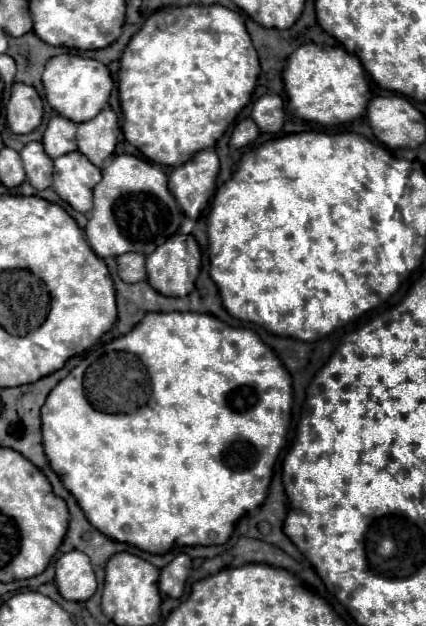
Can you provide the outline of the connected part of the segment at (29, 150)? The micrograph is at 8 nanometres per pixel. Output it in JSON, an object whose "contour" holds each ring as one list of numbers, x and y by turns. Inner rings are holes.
{"contour":[[29,142,21,150,21,160,23,160,23,166,25,166,27,180,35,190,45,190,45,188,51,186,53,160,45,154,41,142]]}

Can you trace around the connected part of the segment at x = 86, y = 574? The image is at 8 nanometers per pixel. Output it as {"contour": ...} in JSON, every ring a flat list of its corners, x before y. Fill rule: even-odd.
{"contour":[[71,550,59,556,55,562,55,584,61,596,67,600,89,600,97,590,97,580,89,556,79,550]]}

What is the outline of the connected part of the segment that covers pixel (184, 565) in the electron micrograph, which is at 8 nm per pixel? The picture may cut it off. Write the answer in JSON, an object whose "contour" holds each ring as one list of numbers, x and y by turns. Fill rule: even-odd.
{"contour":[[177,554,163,570,159,580,159,590,169,598,181,598,185,582,191,570,191,558,187,554]]}

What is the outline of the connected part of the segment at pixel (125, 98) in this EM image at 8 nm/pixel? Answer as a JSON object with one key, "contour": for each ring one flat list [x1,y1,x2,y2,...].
{"contour":[[225,6,161,8,147,18,143,28,129,40,119,68,119,100,123,134,141,154,161,166,181,166,195,152,213,148,237,112,249,102,259,76,257,52,241,16]]}

